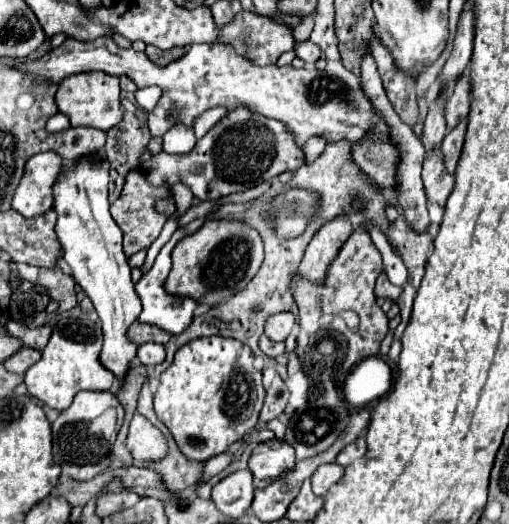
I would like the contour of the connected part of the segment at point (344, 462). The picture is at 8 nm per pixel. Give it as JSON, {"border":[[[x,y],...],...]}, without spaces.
{"border":[[[359,437],[359,439],[355,439],[353,443],[349,443],[349,445],[337,455],[335,463],[339,463],[341,467],[347,467],[347,465],[351,465],[353,461],[361,459],[361,457],[365,455],[365,451],[367,451],[367,447],[365,447],[365,437]]]}

